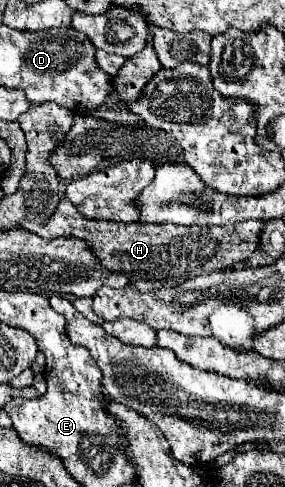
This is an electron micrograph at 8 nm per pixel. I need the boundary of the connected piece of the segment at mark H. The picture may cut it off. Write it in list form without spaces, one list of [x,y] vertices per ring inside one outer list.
[[[62,199],[56,207],[50,221],[44,225],[38,223],[22,223],[24,229],[30,229],[32,233],[38,233],[42,239],[56,239],[56,237],[76,237],[88,243],[88,247],[94,251],[98,261],[106,267],[106,271],[126,271],[130,275],[130,285],[136,287],[136,291],[148,293],[158,289],[170,289],[176,285],[182,285],[186,279],[196,277],[198,273],[210,273],[220,271],[224,267],[232,267],[238,261],[248,259],[258,249],[258,235],[262,235],[262,227],[266,227],[268,221],[244,221],[234,225],[222,225],[222,227],[200,227],[200,225],[174,225],[174,223],[160,223],[160,225],[142,225],[142,223],[102,223],[86,219],[68,199]]]

